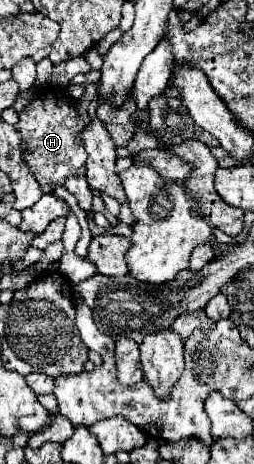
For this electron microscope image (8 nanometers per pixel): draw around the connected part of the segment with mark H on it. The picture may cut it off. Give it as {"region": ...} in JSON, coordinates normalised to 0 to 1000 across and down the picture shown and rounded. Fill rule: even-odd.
{"region":[[[197,181],[181,194],[142,194],[118,224],[79,241],[63,280],[87,293],[87,323],[102,332],[94,349],[157,401],[228,401],[260,388],[260,379],[331,379],[339,371],[339,319],[323,310],[323,284],[339,267],[354,267],[354,250],[315,246],[299,228],[307,220],[276,211],[260,190]]]}

